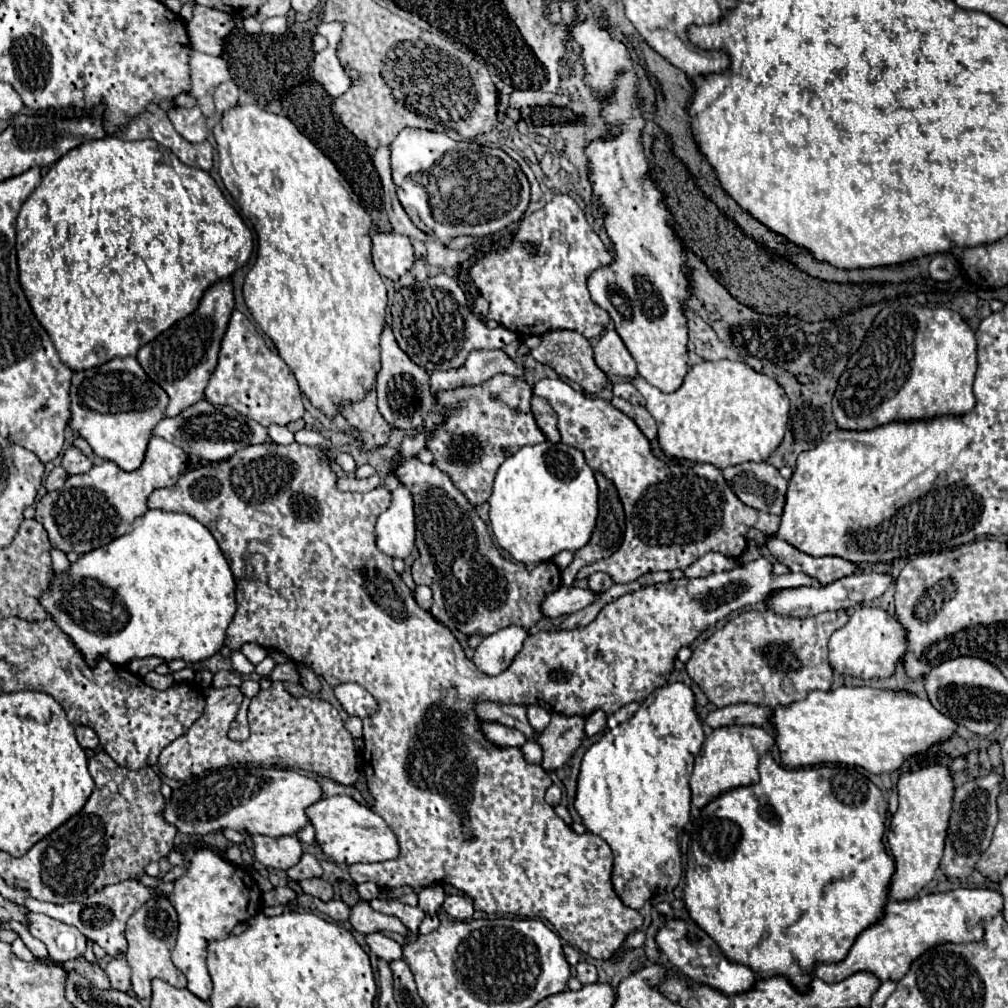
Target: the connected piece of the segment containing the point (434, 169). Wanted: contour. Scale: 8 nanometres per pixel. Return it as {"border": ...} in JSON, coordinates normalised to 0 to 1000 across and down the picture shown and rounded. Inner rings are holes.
{"border":[[[400,128],[388,142],[388,168],[394,184],[394,195],[406,217],[424,233],[432,233],[439,243],[455,233],[489,233],[507,221],[513,221],[525,203],[525,180],[513,160],[499,148],[479,146],[469,140],[449,140],[443,132],[430,132],[420,128]],[[432,180],[432,205],[426,205],[426,189]]]}

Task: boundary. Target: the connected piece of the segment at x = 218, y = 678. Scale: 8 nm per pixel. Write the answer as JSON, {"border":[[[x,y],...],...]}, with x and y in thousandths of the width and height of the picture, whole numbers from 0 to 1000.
{"border":[[[215,666],[211,670],[211,680],[213,682],[223,682],[223,680],[235,680],[237,682],[239,672],[233,666]]]}

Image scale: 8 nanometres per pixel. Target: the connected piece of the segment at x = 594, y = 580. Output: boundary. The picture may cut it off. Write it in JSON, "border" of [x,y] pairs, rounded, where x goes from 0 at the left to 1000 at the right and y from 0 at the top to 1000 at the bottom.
{"border":[[[590,568],[590,570],[586,570],[584,574],[584,582],[588,584],[588,586],[602,586],[606,580],[608,580],[608,576],[606,576],[606,572],[602,570],[602,568]]]}

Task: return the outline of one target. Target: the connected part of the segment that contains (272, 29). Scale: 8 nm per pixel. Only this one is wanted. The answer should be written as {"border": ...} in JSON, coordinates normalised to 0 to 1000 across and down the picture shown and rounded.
{"border":[[[269,17],[261,23],[261,33],[267,33],[267,35],[281,35],[283,29],[285,29],[283,17]]]}

